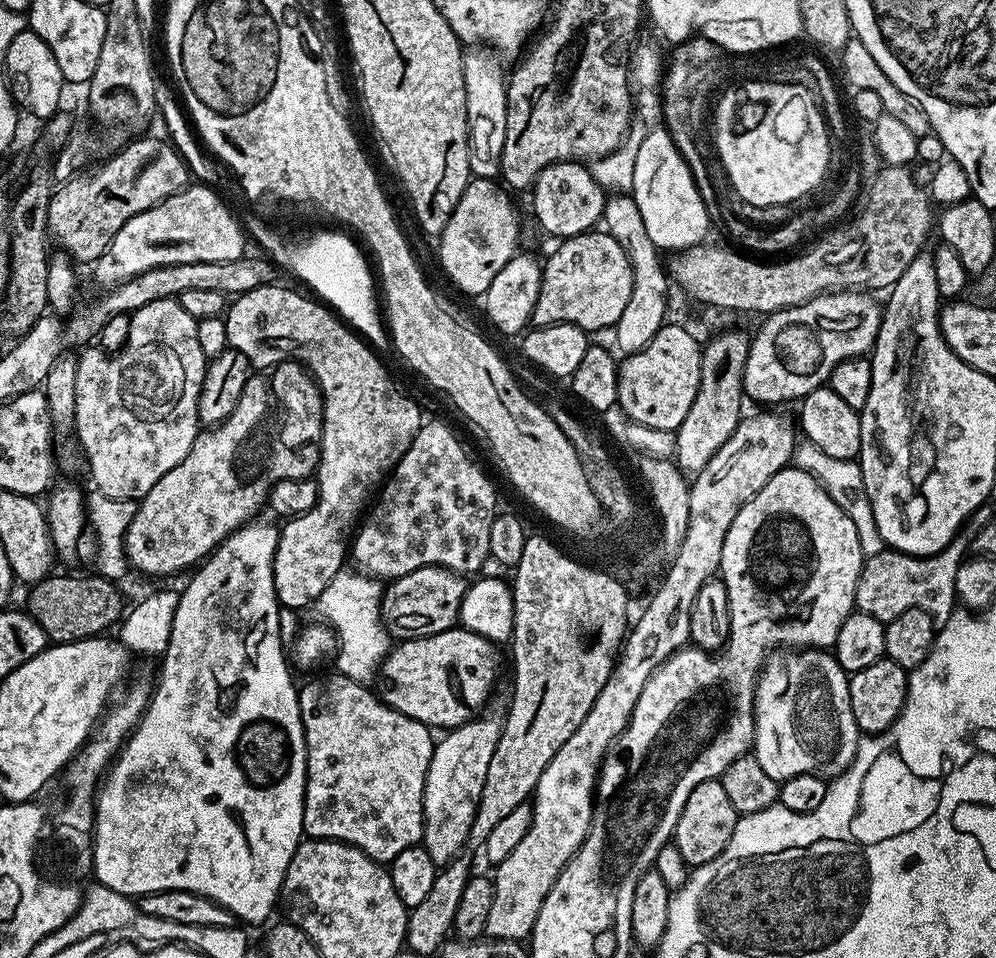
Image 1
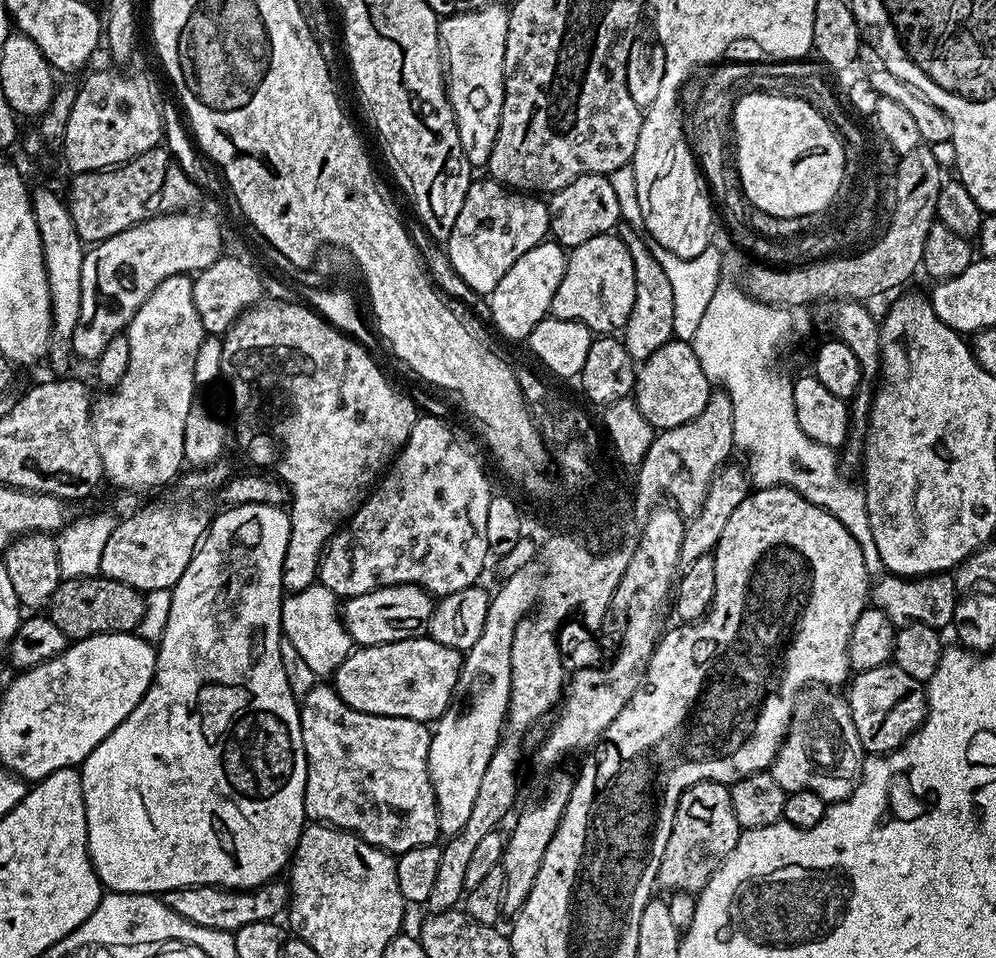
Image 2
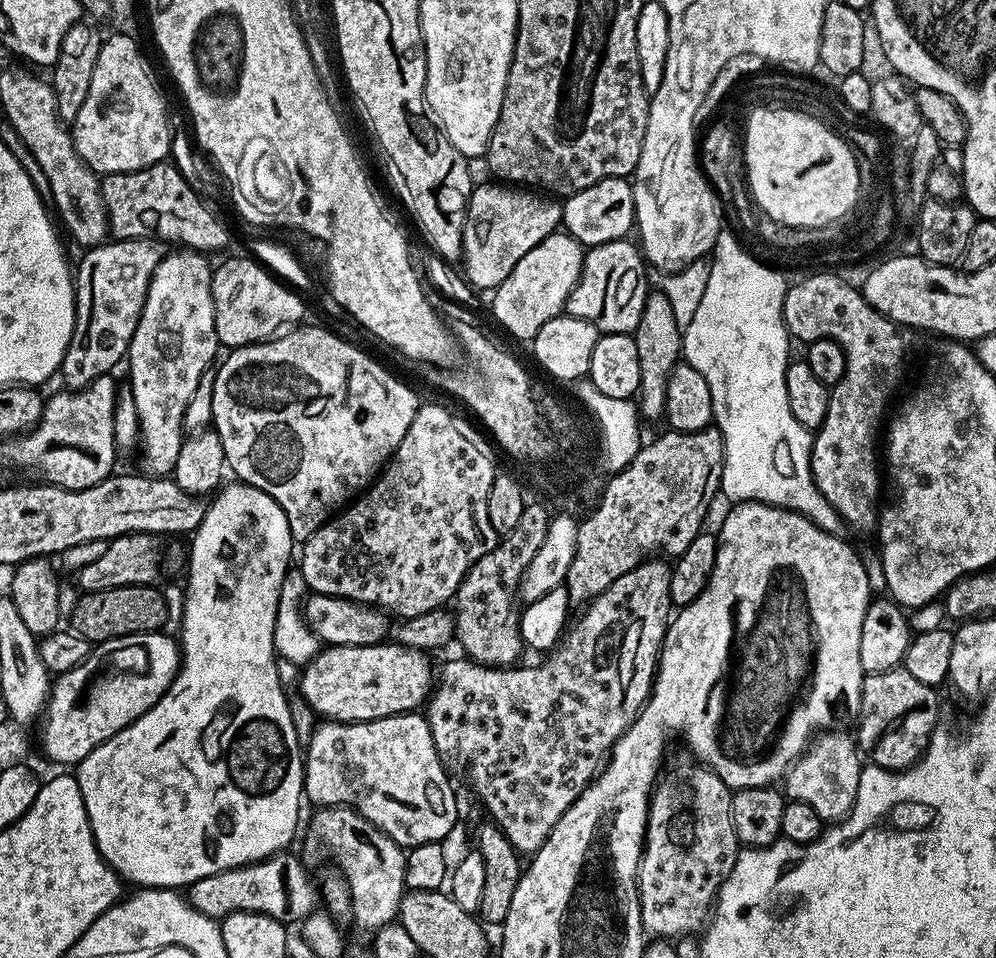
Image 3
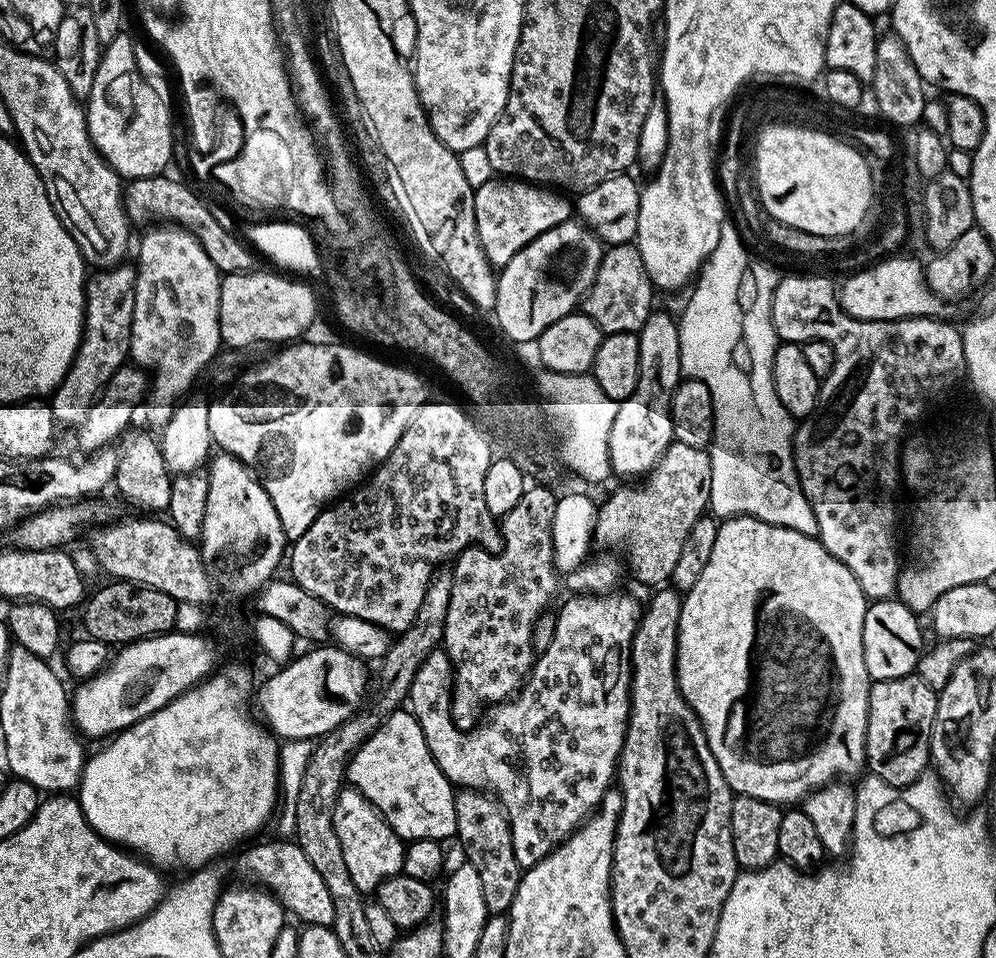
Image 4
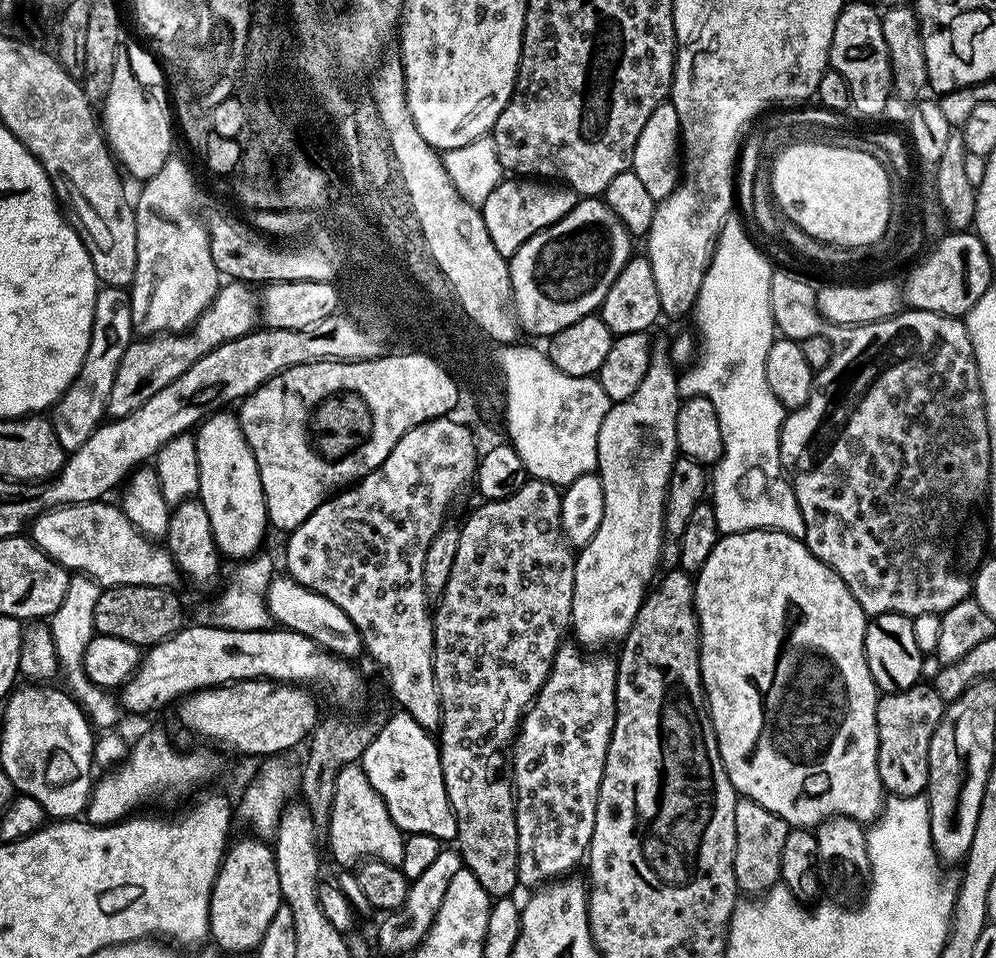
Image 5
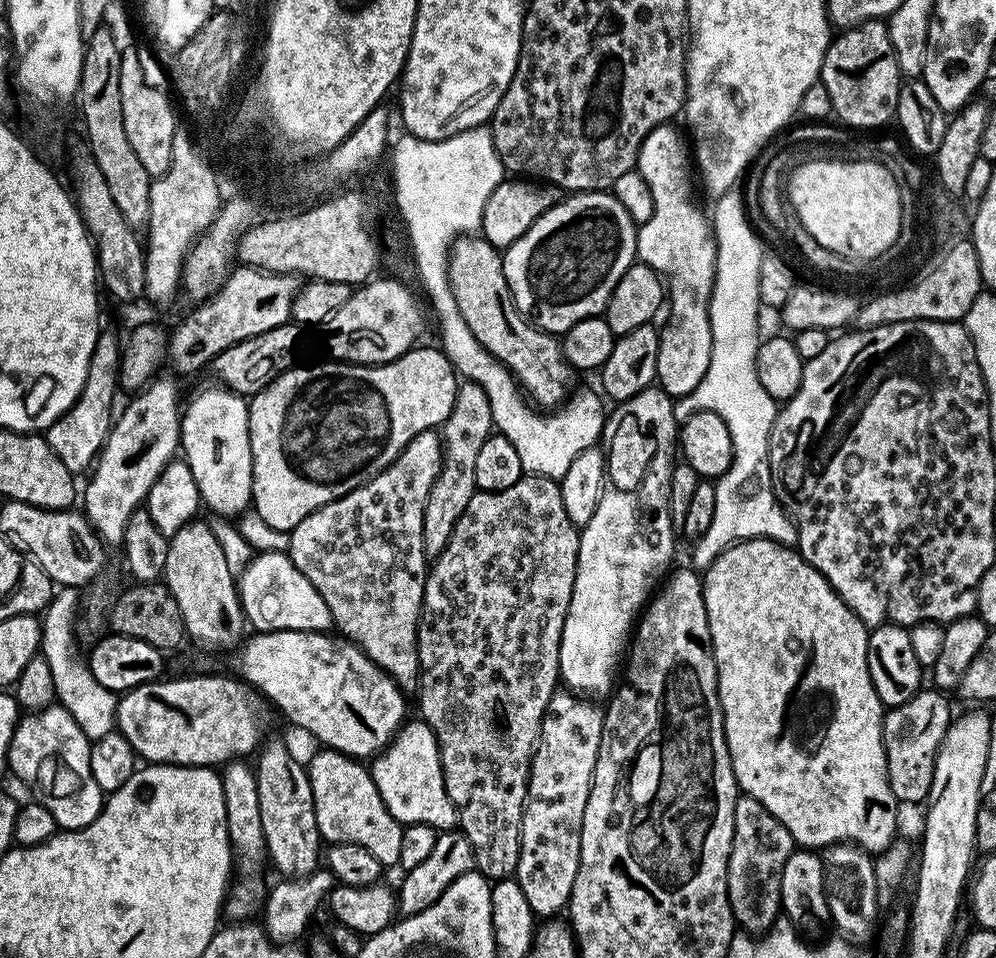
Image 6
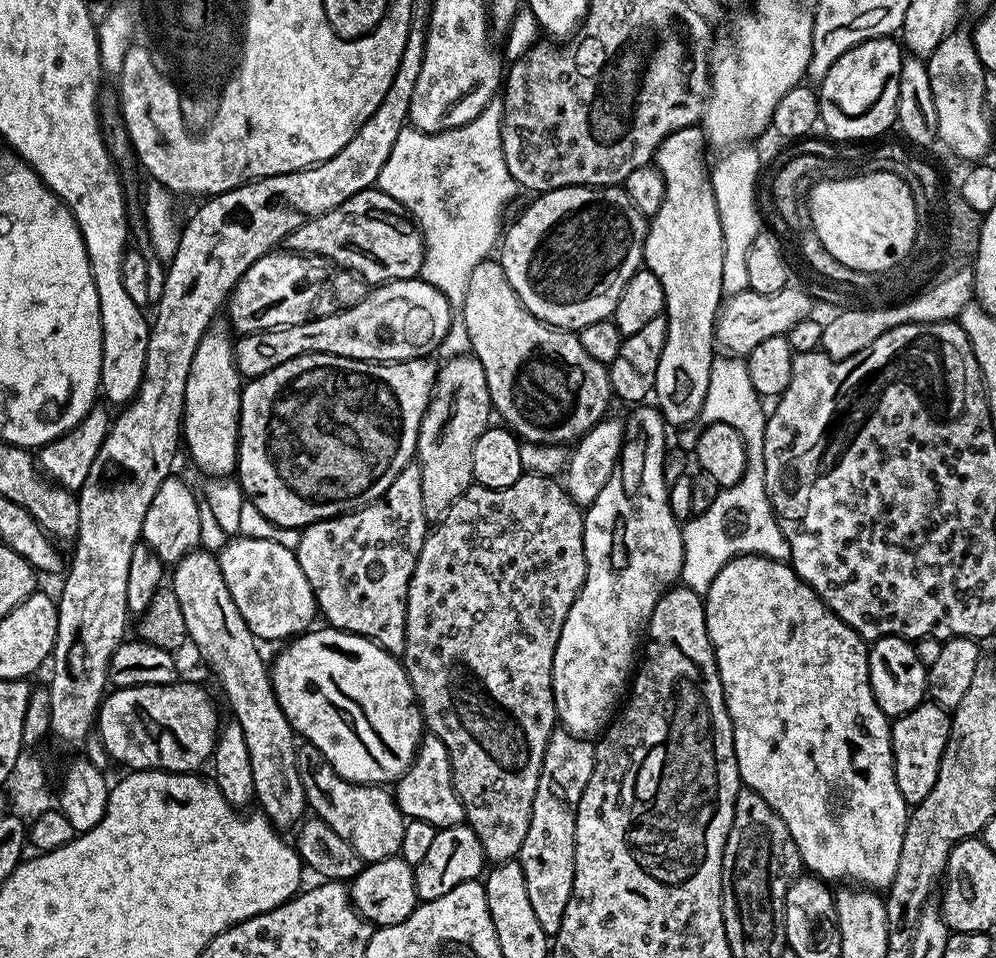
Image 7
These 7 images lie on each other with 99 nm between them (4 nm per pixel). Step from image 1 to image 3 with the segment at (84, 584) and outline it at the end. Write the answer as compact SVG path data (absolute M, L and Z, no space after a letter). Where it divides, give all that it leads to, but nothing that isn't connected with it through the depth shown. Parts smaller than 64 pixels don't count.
M123 584L117 588L103 588L97 592L85 592L72 608L71 627L93 645L130 634L158 632L167 618L167 604L163 591L151 584Z

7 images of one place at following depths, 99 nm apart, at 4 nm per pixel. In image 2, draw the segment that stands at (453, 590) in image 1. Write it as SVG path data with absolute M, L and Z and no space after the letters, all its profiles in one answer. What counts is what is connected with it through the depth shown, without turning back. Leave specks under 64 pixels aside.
M395 584L366 594L349 596L342 604L344 628L357 645L369 648L375 644L389 644L406 640L409 635L423 629L432 617L434 597L416 584Z

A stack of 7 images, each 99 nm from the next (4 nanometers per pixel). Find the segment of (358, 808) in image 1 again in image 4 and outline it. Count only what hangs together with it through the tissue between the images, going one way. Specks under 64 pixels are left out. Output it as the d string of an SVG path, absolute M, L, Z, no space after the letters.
M397 710L384 719L380 729L352 756L346 780L383 814L401 840L444 842L447 836L455 837L454 786L438 770L438 762L434 762L430 746L422 738L422 726L418 726L411 711Z

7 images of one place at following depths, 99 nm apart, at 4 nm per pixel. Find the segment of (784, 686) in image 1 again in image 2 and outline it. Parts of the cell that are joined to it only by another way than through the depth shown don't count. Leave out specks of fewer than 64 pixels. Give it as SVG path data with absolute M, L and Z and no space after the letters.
M812 686L796 697L788 733L770 769L774 782L784 792L810 790L826 802L835 802L845 800L858 786L866 753L862 742L858 742L848 701L836 692L828 686Z

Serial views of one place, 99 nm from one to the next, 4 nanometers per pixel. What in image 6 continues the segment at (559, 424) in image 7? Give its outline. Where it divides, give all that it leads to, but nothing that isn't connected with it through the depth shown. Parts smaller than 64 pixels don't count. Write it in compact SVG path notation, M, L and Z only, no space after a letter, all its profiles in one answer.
M480 234L457 236L448 254L448 281L470 334L516 377L531 403L544 410L555 410L565 403L574 388L574 369L564 357L561 341L540 331L516 308L504 277L504 257L498 249Z

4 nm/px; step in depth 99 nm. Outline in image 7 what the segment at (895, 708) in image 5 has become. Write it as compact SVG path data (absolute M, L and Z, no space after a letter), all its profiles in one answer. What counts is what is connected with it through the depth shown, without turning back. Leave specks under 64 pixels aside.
M925 702L914 710L895 717L890 724L892 730L892 761L896 767L898 790L902 790L902 798L910 806L915 806L934 790L934 782L938 782L940 759L944 756L948 735L952 729L950 712L937 704Z

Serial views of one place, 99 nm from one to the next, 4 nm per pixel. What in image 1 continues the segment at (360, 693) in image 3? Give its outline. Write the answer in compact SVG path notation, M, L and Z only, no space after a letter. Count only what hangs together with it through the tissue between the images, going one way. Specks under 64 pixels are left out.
M457 626L442 634L404 638L397 644L378 669L378 695L385 704L433 730L457 728L481 711L480 704L487 702L500 668L493 641Z

